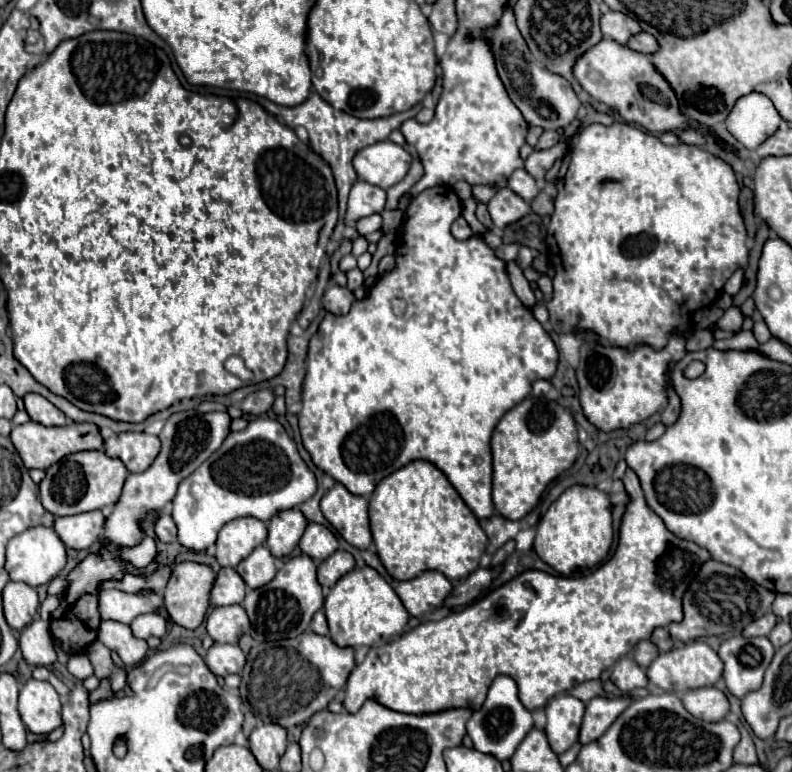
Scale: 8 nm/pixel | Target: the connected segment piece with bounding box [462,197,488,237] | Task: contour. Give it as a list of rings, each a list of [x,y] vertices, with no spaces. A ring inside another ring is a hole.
[[[473,197],[462,202],[462,215],[472,227],[472,231],[475,235],[484,237],[484,235],[488,232],[488,230],[484,227],[484,225],[477,219],[475,215],[475,211],[477,208],[477,202]],[[486,232],[486,233],[485,233]]]

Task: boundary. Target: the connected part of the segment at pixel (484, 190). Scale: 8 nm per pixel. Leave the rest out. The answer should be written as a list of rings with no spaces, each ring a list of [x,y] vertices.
[[[475,185],[473,187],[473,197],[481,203],[487,203],[495,195],[495,189],[491,185]]]

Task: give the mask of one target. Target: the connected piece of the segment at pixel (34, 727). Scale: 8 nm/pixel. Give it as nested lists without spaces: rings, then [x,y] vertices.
[[[29,679],[19,689],[19,715],[29,731],[47,735],[61,727],[61,701],[49,681]]]

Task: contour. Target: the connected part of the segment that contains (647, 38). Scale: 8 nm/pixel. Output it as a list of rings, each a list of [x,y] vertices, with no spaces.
[[[639,31],[637,35],[633,35],[627,43],[631,49],[639,51],[639,53],[645,53],[645,55],[651,55],[651,51],[657,51],[659,45],[655,41],[655,37],[651,33],[645,33],[645,31]]]

